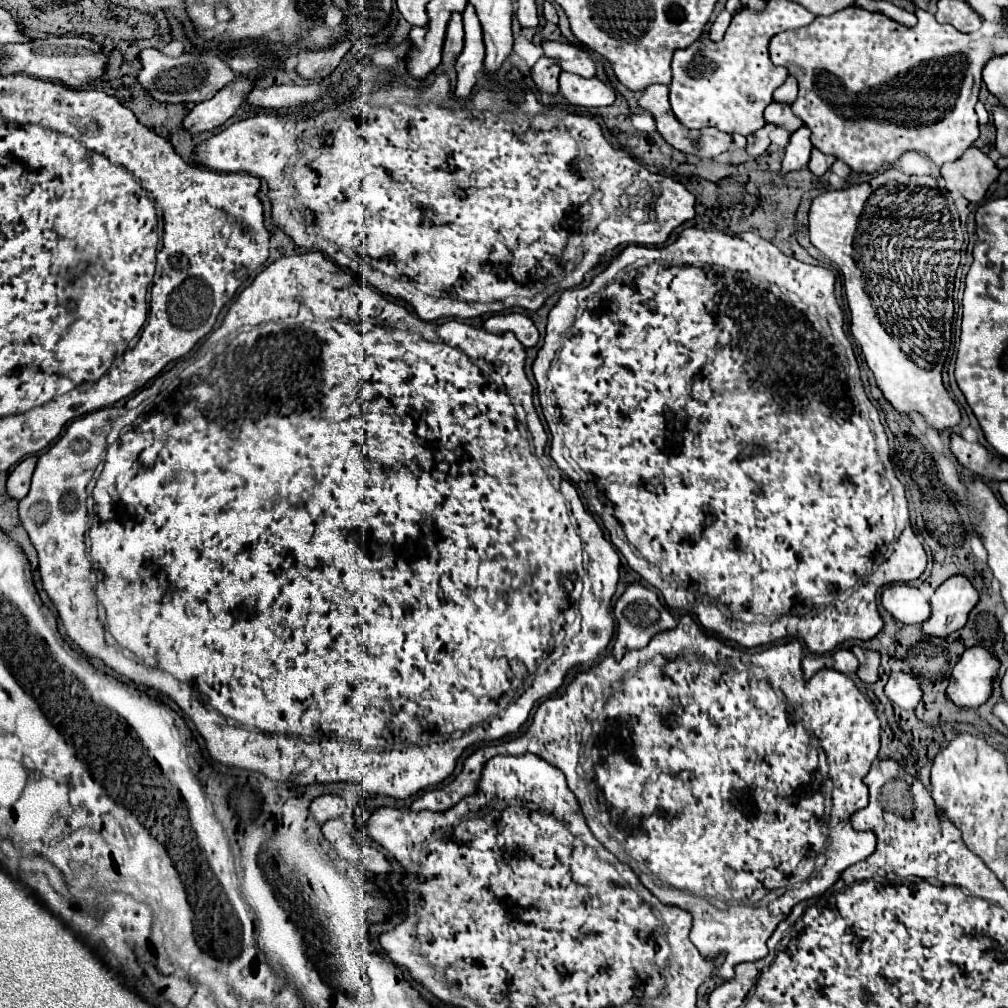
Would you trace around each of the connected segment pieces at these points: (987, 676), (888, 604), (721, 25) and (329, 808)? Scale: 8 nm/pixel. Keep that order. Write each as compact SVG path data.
M969 647L959 663L953 667L947 687L949 699L957 707L983 705L993 693L993 681L997 677L1001 661L987 647Z
M891 585L883 591L883 607L901 623L921 625L931 617L931 605L923 593L911 585Z
M723 9L723 11L717 15L717 19L713 21L713 25L711 25L711 29L709 29L709 37L711 37L713 41L721 41L723 35L725 35L725 31L727 31L727 27L729 27L729 23L731 23L731 13Z
M321 795L311 803L311 815L319 823L339 817L343 815L343 811L345 811L345 799L339 795Z

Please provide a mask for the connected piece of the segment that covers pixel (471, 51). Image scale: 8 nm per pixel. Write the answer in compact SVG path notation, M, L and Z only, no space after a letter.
M467 5L463 11L463 23L465 23L465 47L461 55L457 57L455 69L457 69L457 97L469 97L471 89L477 83L477 73L483 67L485 59L485 45L483 45L483 29L479 23L479 17L475 13L475 7Z

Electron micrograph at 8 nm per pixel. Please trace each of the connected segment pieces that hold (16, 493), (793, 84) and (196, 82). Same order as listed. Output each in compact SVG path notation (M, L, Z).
M31 455L27 459L23 459L9 475L9 481L7 481L7 491L13 499L23 499L29 491L29 483L31 483L31 475L33 475L33 469L37 465L37 455Z
M789 75L789 77L785 79L785 83L775 91L773 99L791 105L791 103L797 99L797 79L795 79L793 75Z
M143 49L141 51L143 69L137 81L151 93L153 99L161 103L199 103L211 99L217 91L221 91L227 83L235 79L233 69L225 63L221 51L207 51L207 53L183 53L179 57L163 55L157 49Z

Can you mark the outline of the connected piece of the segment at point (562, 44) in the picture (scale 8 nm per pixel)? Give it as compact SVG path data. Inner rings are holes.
M543 41L543 49L547 57L557 57L561 63L563 71L577 73L581 77L593 77L595 75L595 61L591 55L569 41Z

